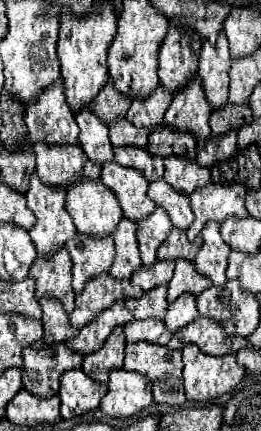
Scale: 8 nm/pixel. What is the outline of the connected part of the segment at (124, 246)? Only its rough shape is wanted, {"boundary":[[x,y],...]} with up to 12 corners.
{"boundary":[[122,219],[112,237],[110,275],[130,279],[142,265],[136,223]]}

